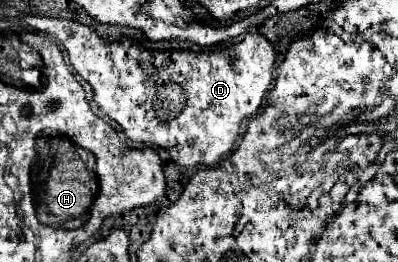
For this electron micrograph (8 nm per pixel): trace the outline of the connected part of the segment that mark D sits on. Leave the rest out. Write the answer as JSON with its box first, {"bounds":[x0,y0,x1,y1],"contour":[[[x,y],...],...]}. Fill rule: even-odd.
{"bounds":[29,17,275,167],"contour":[[[33,17],[29,19],[35,31],[55,37],[65,47],[71,67],[93,87],[93,99],[107,117],[119,123],[131,141],[153,143],[169,151],[169,157],[179,167],[217,165],[233,147],[241,121],[257,113],[263,95],[271,85],[275,63],[273,45],[259,33],[247,33],[245,39],[229,49],[219,51],[147,51],[131,39],[123,43],[105,43],[87,25],[61,18]]]}

